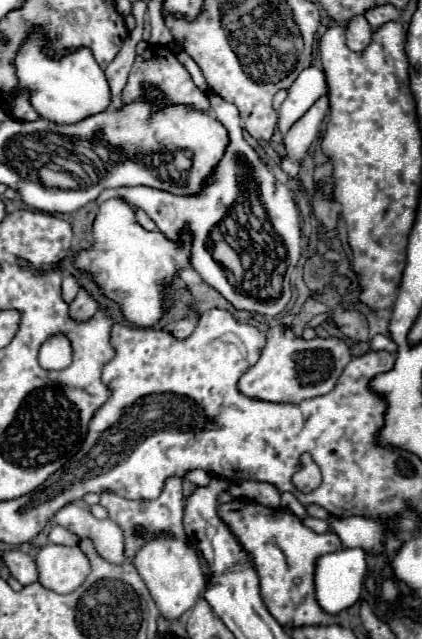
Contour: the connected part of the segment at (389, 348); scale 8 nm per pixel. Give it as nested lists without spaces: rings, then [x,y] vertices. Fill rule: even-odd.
[[[378,334],[370,340],[370,350],[384,350],[384,352],[390,352],[394,354],[396,352],[396,344],[390,336],[384,336],[384,334]]]

